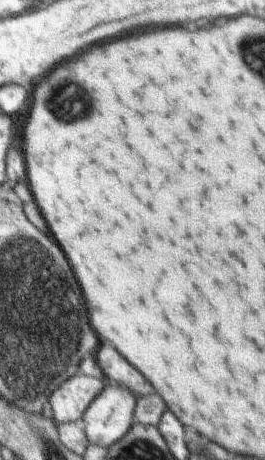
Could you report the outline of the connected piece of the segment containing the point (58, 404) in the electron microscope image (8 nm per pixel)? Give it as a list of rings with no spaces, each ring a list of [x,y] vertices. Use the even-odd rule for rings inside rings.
[[[77,374],[63,382],[49,400],[53,418],[61,426],[64,422],[80,421],[103,392],[108,381],[89,375]]]

